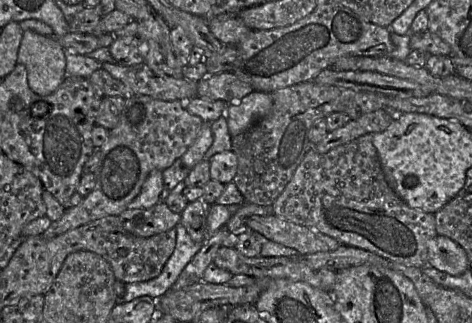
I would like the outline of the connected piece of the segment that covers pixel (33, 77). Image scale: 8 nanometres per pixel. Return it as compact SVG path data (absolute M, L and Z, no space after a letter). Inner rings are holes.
M23 31L17 63L25 66L28 85L40 96L55 92L65 79L65 50L54 35Z

